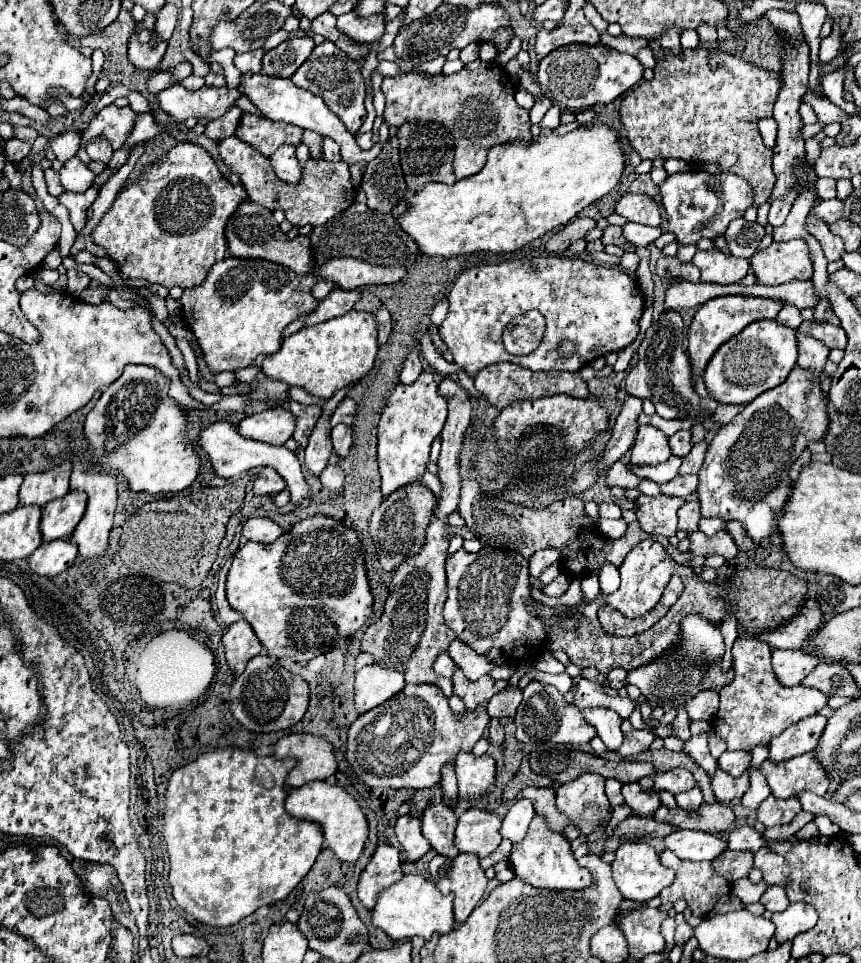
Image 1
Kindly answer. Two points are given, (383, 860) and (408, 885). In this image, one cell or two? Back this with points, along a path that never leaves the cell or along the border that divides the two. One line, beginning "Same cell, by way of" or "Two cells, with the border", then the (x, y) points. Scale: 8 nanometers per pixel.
Two cells, with the border (372, 910), (376, 906), (379, 894), (390, 885), (400, 881), (406, 873)

